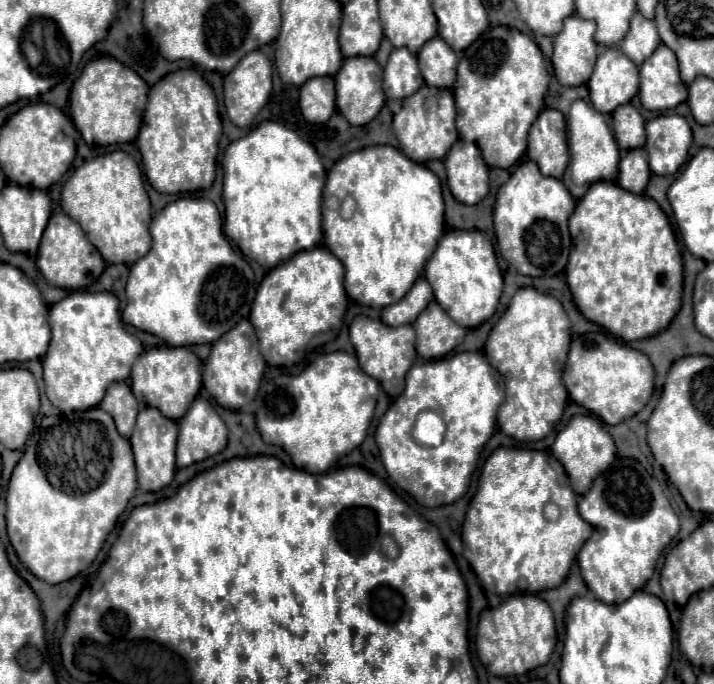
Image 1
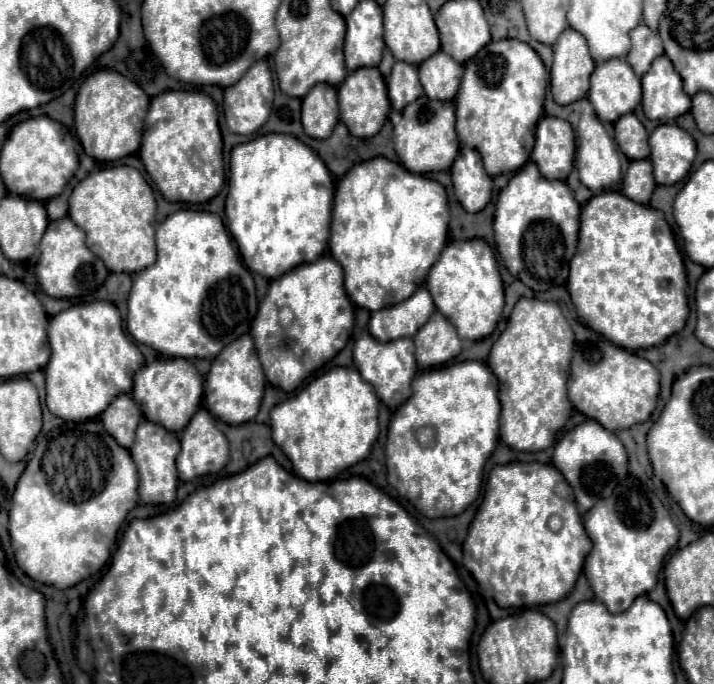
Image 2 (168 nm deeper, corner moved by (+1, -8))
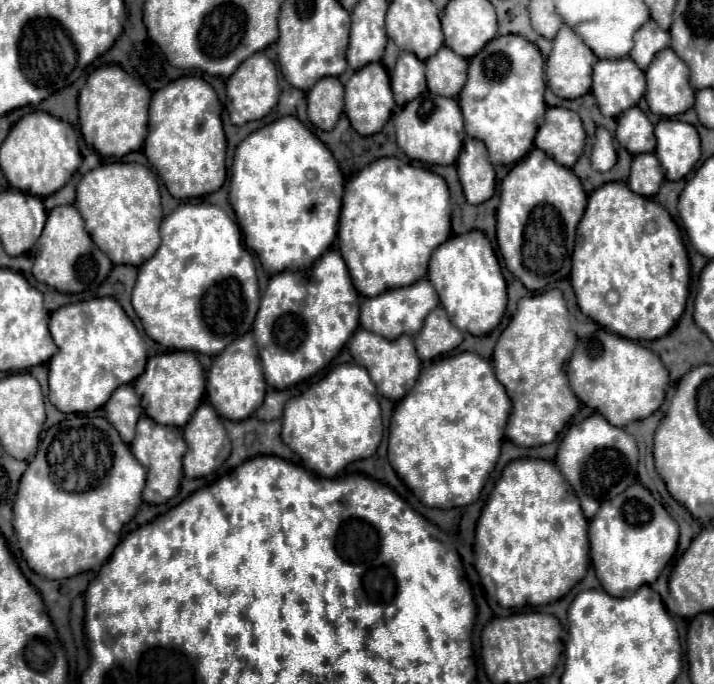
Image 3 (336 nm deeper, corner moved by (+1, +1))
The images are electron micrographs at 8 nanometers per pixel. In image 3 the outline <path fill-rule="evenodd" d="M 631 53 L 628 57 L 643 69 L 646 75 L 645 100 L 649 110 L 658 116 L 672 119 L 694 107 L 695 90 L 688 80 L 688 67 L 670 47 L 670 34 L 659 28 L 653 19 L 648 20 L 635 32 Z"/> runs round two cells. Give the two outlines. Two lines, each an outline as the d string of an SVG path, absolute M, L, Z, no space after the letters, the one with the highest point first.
M650 19L635 32L633 41L634 45L628 57L646 71L655 55L670 47L671 38L668 31L659 28L658 24Z
M671 47L655 55L644 75L644 97L653 114L672 119L694 107L695 90L688 80L688 67Z

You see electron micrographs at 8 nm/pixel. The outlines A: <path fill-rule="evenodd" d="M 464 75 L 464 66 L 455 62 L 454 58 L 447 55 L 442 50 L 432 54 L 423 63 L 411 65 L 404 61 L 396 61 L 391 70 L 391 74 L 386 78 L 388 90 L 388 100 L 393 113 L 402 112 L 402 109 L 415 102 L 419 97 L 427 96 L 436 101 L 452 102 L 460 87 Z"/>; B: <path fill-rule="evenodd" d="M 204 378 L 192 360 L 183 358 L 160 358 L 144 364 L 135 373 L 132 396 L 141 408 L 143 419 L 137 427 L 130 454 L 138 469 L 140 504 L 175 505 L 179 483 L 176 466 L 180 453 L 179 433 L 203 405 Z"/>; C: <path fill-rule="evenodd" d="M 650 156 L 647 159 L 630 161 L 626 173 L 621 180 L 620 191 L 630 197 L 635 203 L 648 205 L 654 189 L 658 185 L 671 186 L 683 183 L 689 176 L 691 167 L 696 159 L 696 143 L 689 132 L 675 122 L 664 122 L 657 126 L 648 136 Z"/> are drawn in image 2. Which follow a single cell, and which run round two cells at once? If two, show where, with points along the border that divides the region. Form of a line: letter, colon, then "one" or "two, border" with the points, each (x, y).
A: two, border (418, 66), (417, 76), (424, 95)
B: two, border (143, 419), (151, 420), (161, 424), (168, 430), (178, 433)
C: two, border (648, 158), (653, 170), (654, 180), (658, 184)

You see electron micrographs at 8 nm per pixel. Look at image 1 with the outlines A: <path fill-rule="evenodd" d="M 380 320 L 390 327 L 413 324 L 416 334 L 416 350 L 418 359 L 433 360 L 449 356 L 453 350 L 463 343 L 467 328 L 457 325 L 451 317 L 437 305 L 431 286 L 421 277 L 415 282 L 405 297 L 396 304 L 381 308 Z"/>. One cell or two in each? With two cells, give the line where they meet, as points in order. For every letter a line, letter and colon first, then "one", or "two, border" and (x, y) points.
A: two, border (434, 300), (418, 314), (413, 324)

